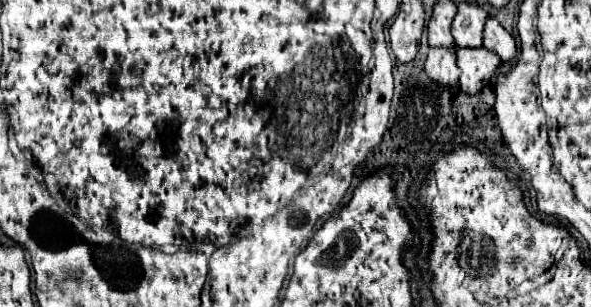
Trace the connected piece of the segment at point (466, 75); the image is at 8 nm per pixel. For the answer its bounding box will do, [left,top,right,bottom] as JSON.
[457,47,501,95]

